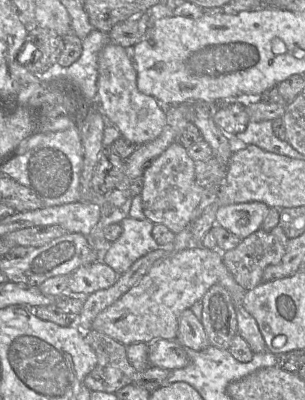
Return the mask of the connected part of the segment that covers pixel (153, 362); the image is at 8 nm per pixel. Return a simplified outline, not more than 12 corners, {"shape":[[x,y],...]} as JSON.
{"shape":[[176,339],[148,343],[150,366],[167,370],[190,363]]}

